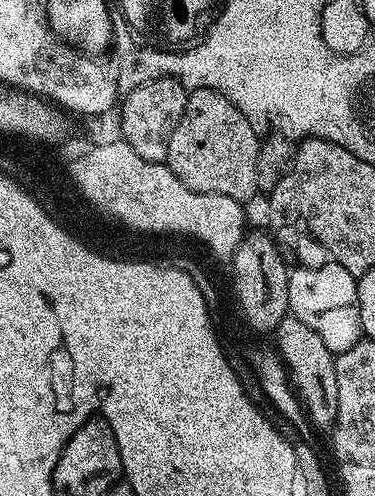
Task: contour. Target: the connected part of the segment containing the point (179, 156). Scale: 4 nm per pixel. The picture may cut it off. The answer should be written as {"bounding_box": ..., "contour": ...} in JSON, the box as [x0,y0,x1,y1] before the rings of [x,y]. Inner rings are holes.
{"bounding_box":[164,88,260,202],"contour":[[[195,88],[187,95],[184,114],[172,130],[172,138],[168,138],[168,154],[164,161],[167,168],[171,168],[180,182],[197,192],[208,194],[224,194],[228,198],[239,202],[247,202],[256,196],[256,154],[260,143],[260,136],[255,125],[242,116],[242,109],[231,100],[213,92],[211,88]],[[194,108],[207,108],[214,112],[214,116],[194,116]]]}

